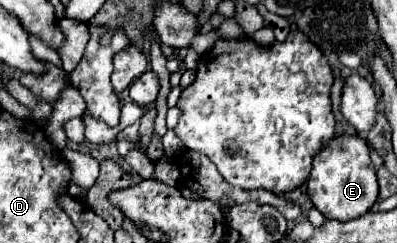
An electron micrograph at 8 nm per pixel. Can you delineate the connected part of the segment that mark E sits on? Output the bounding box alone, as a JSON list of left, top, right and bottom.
[306,134,378,220]

